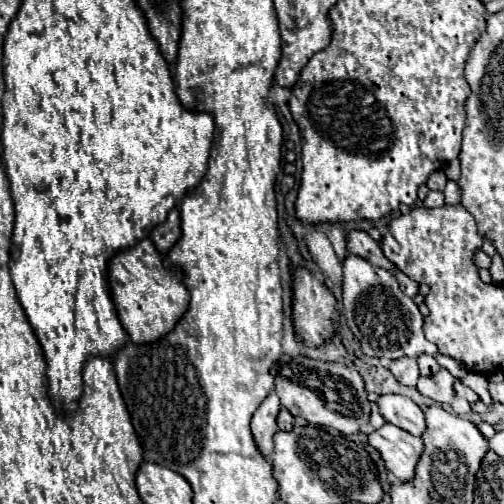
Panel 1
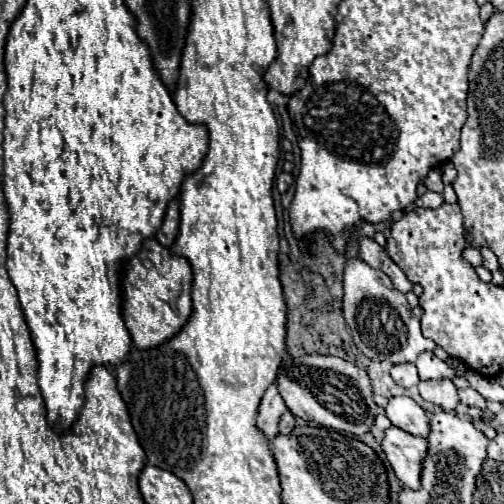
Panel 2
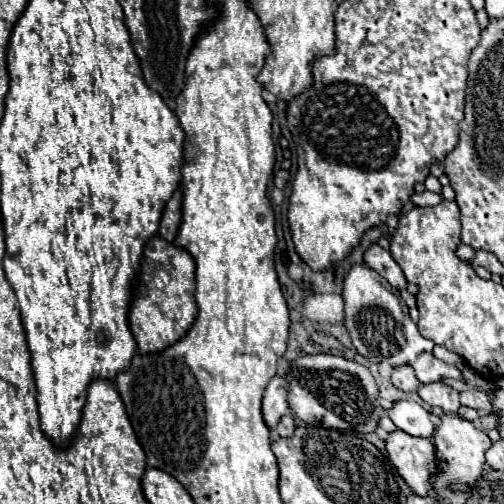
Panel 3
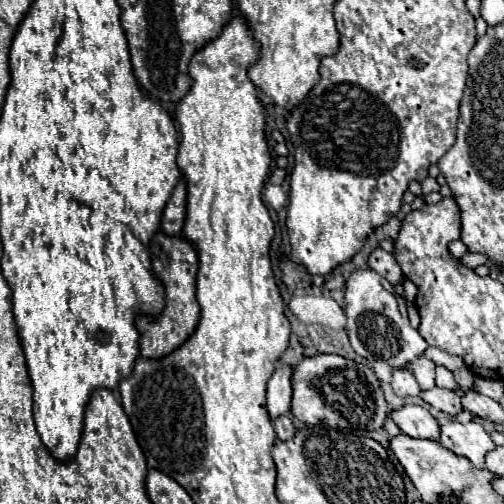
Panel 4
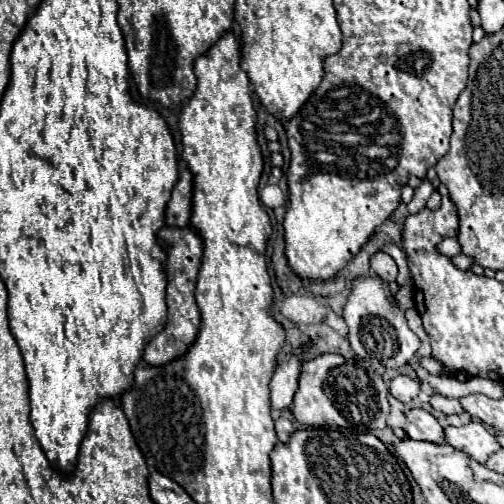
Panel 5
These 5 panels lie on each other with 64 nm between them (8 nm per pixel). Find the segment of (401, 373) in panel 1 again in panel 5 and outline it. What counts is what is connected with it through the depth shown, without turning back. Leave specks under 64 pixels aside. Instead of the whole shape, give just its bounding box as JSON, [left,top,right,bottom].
[390,376,420,402]

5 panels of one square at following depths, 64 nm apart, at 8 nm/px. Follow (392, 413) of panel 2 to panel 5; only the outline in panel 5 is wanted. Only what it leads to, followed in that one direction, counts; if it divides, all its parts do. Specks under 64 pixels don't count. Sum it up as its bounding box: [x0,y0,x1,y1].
[404,408,444,444]

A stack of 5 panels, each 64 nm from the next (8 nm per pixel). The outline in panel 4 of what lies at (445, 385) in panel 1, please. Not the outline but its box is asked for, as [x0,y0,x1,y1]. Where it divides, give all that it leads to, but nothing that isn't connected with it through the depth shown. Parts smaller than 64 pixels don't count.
[420,386,462,416]

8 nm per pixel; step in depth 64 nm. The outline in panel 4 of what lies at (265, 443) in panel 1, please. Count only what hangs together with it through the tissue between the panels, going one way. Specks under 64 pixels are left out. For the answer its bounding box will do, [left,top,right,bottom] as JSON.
[266,364,292,418]

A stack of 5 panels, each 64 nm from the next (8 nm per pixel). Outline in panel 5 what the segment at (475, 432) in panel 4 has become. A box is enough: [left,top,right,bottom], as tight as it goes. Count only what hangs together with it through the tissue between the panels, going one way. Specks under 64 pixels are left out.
[446,422,500,464]

